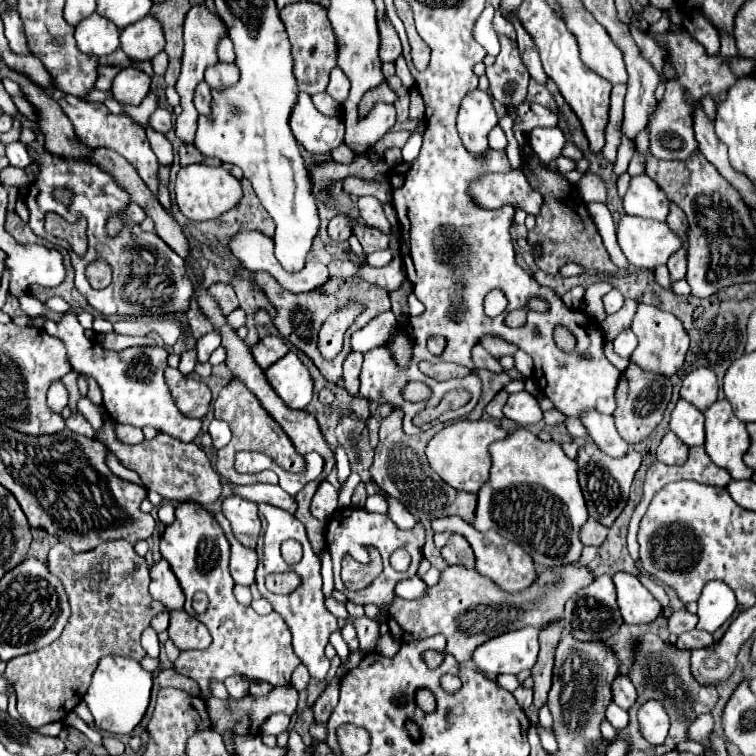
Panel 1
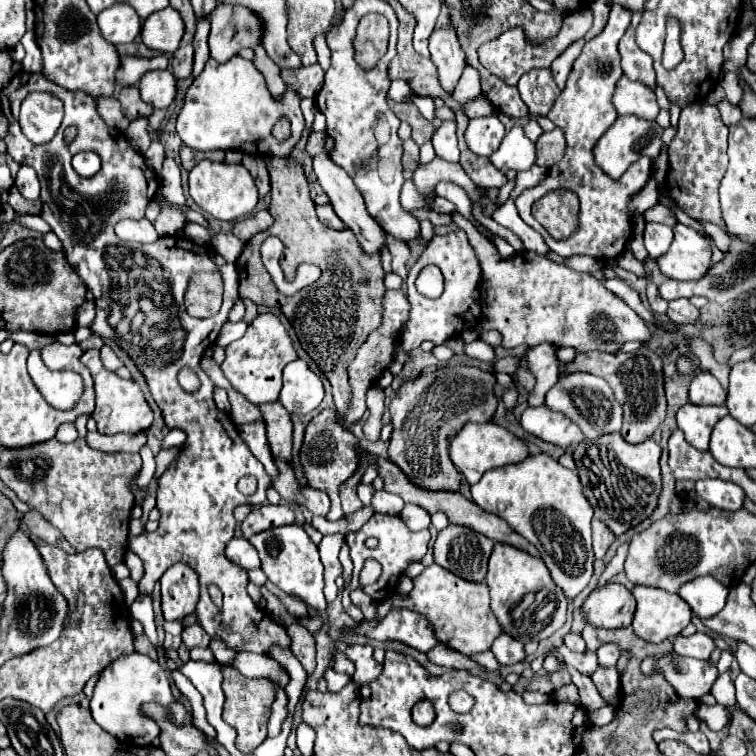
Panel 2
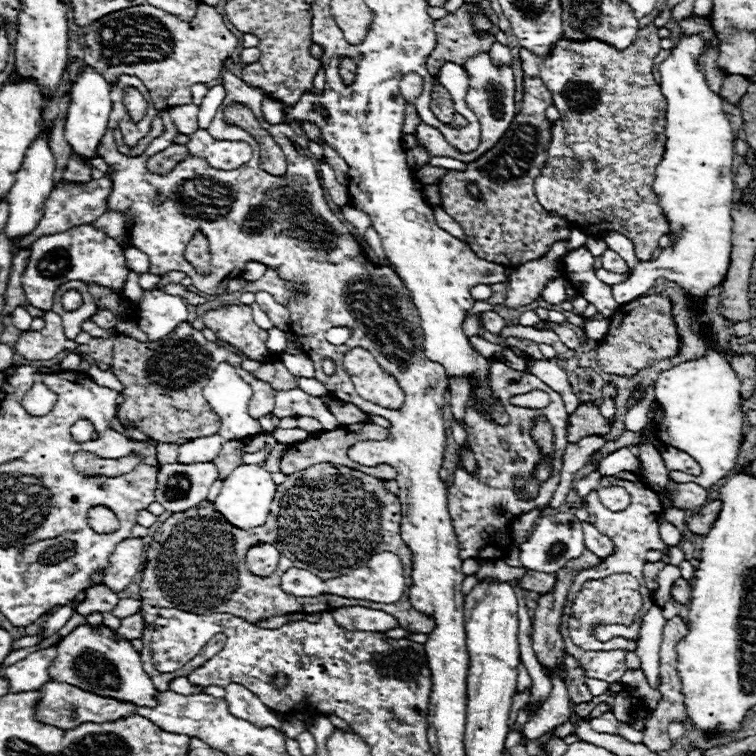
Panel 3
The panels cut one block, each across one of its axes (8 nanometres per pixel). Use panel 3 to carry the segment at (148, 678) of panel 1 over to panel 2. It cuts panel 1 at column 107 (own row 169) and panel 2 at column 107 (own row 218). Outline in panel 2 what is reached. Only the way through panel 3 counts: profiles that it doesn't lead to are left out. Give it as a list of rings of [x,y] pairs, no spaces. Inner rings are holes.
[[[142,654],[122,656],[114,660],[114,664],[110,664],[100,674],[100,680],[94,688],[94,696],[90,698],[90,710],[92,710],[92,718],[96,720],[96,724],[108,734],[116,736],[122,744],[146,748],[160,734],[160,728],[156,726],[154,720],[140,714],[140,704],[144,702],[156,702],[168,708],[170,712],[174,712],[176,726],[188,726],[194,720],[190,708],[184,706],[178,698],[174,698],[170,690],[168,672],[156,660],[152,660],[150,656],[142,656]]]

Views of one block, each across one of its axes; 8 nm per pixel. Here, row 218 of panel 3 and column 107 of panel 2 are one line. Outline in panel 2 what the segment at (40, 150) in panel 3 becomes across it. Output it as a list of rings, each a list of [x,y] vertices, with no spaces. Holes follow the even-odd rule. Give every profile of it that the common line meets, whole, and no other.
[[[120,2],[98,14],[98,26],[102,30],[102,36],[112,44],[132,42],[142,30],[142,22],[136,10]]]

